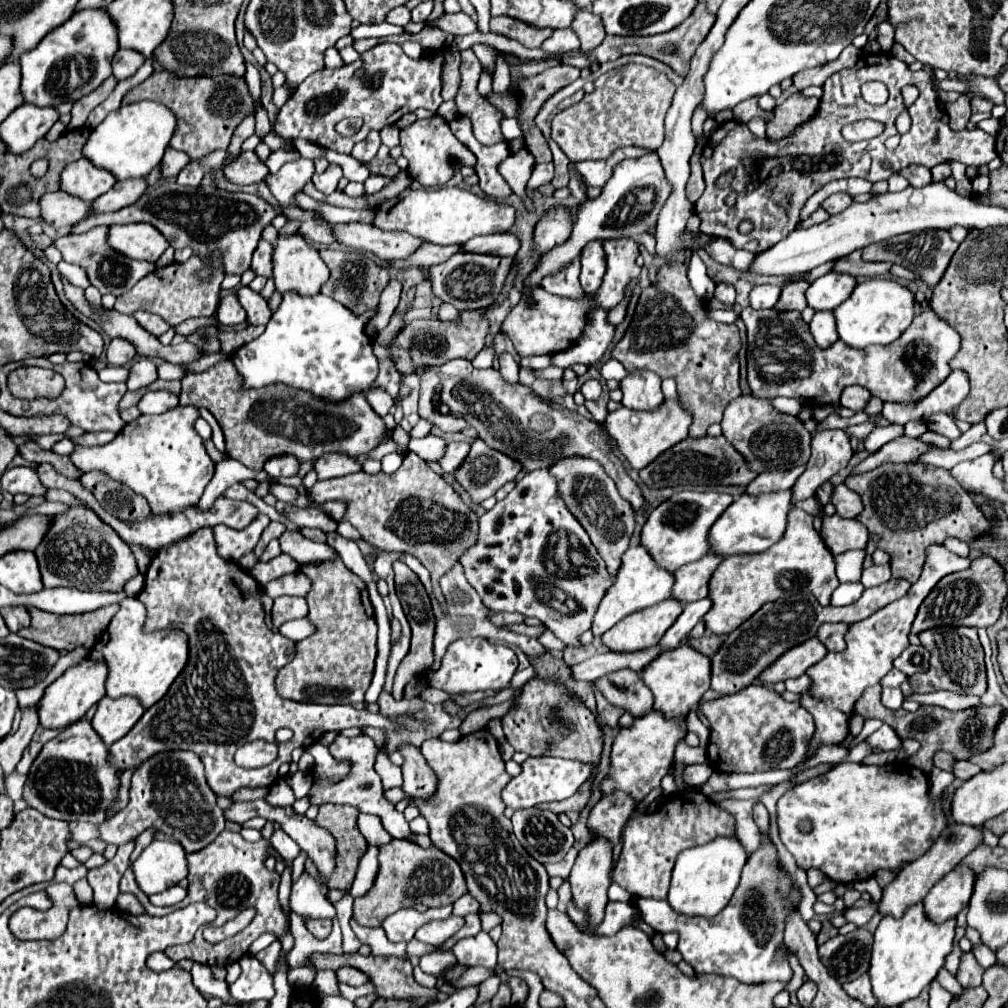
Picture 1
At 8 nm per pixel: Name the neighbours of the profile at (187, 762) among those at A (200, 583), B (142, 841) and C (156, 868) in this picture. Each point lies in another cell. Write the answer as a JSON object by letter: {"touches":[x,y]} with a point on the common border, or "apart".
{"A":{"touches":[184,749]},"B":{"touches":[146,829]},"C":{"touches":[179,844]}}

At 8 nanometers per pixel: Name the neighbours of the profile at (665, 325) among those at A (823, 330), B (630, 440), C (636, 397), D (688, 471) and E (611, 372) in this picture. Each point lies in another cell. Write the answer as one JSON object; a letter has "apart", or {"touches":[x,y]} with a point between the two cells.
{"A":"apart","B":{"touches":[689,411]},"C":{"touches":[648,369]},"D":{"touches":[697,437]},"E":{"touches":[621,363]}}

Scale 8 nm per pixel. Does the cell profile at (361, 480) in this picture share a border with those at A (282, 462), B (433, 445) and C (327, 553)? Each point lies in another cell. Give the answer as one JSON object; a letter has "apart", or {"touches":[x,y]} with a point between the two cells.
{"A":"apart","B":{"touches":[417,455]},"C":"apart"}

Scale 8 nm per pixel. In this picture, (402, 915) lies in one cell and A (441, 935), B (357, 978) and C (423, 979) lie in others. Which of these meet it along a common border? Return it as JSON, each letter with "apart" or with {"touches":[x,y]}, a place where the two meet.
{"A":{"touches":[431,921]},"B":"apart","C":"apart"}

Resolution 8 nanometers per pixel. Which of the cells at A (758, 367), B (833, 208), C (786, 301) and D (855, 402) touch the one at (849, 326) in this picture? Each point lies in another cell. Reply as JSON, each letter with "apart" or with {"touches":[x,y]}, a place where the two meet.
{"A":{"touches":[876,344]},"B":"apart","C":"apart","D":"apart"}

